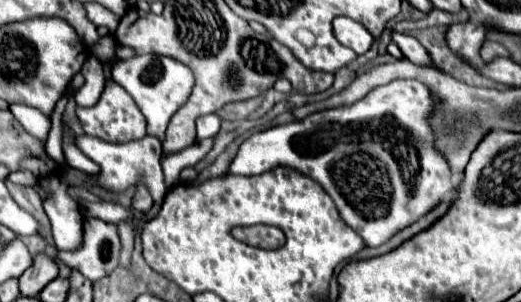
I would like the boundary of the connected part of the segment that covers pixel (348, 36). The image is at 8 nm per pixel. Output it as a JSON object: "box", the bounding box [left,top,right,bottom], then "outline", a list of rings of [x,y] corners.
{"box":[334,17,374,55],"outline":[[[336,17],[334,25],[336,25],[338,41],[342,45],[354,49],[356,55],[364,55],[372,47],[374,37],[362,23],[358,23],[354,19],[348,19],[348,17]]]}

